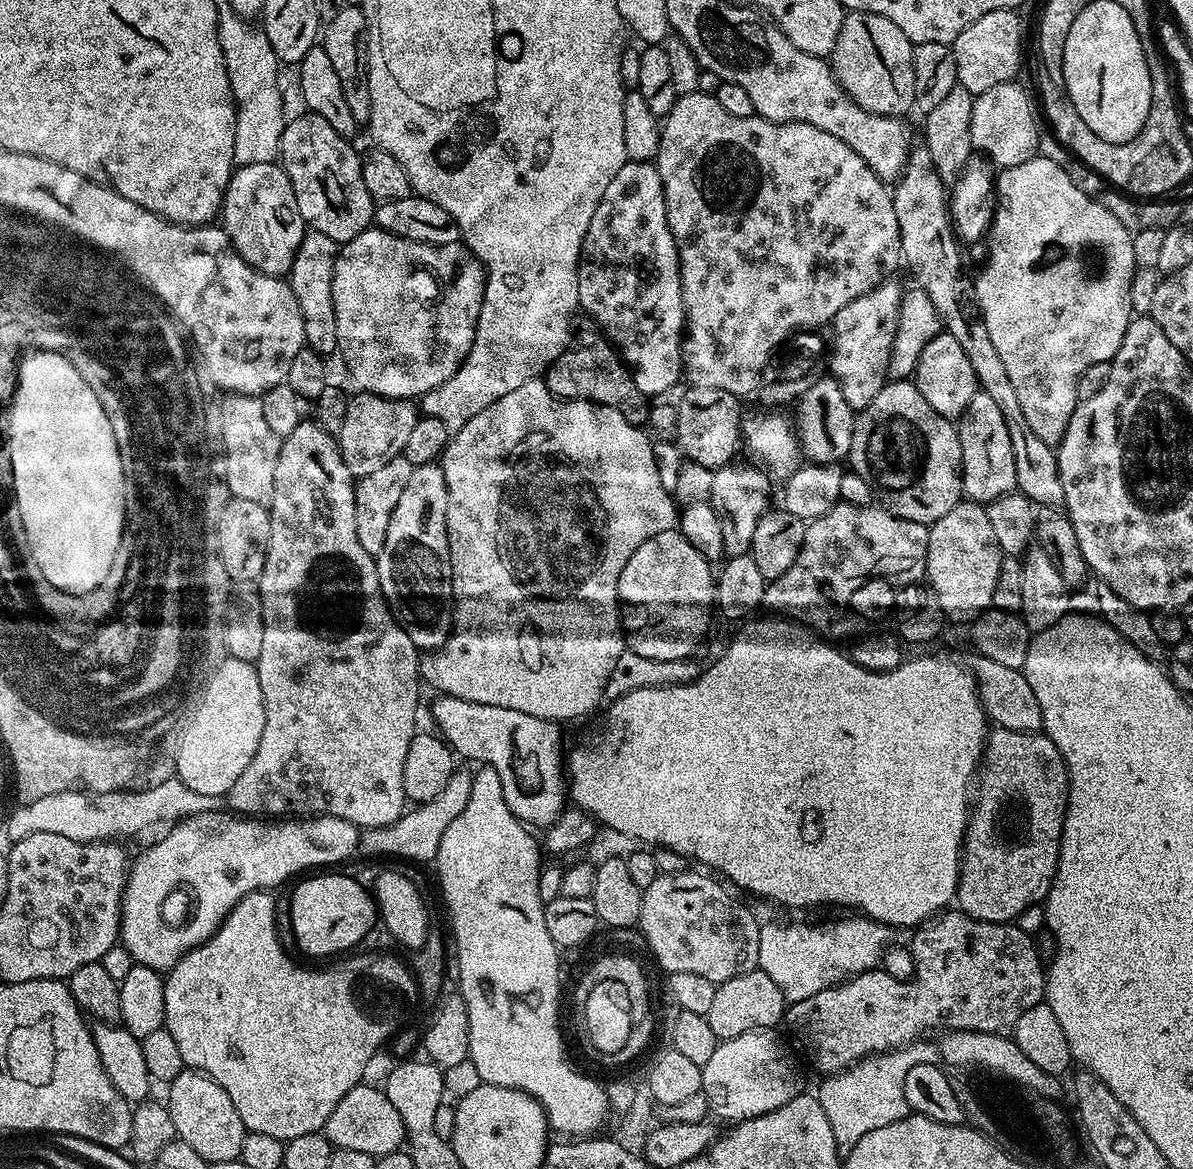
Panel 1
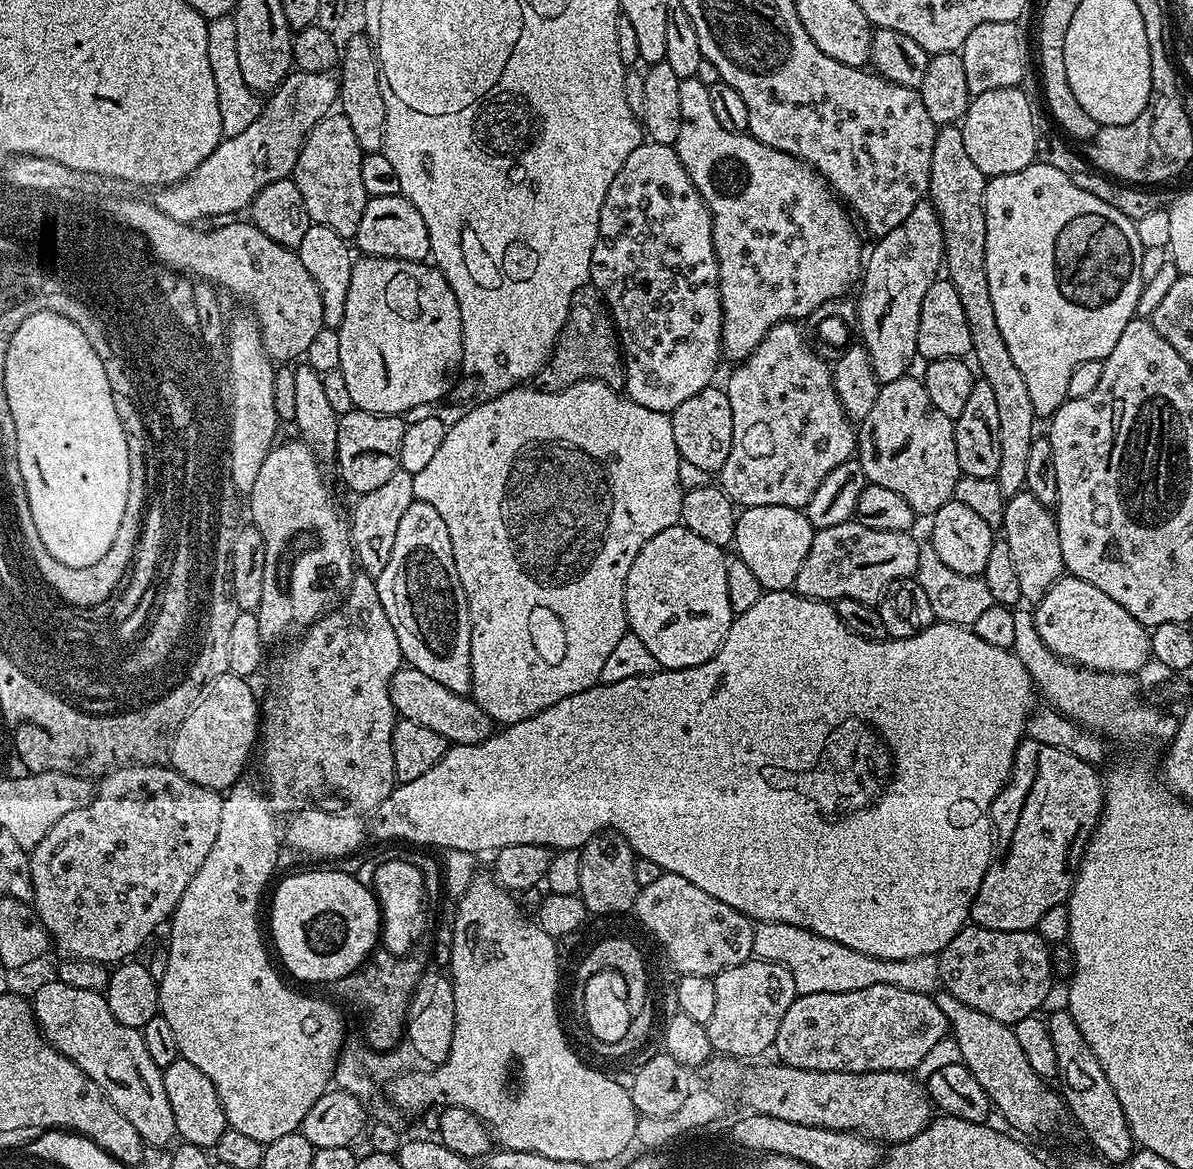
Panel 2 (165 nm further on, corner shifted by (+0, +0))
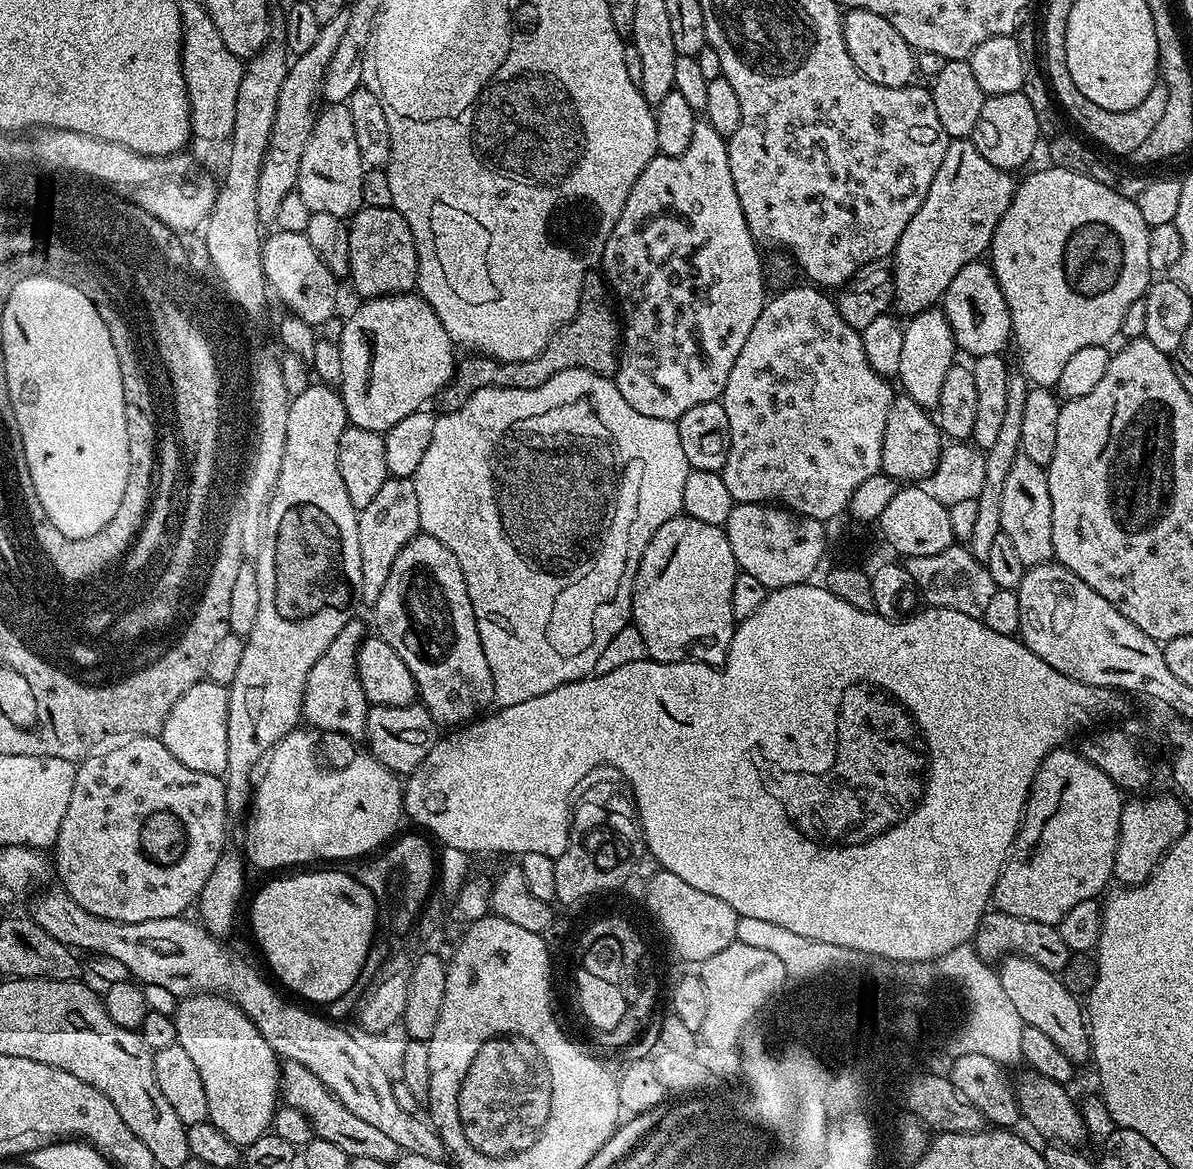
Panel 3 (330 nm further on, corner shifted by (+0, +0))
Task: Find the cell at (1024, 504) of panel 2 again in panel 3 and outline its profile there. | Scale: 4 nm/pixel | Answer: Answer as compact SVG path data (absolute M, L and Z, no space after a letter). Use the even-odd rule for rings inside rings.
M1022 454L1017 456L1010 474L1006 478L1006 487L1002 490L1002 522L1000 530L1010 538L1018 558L1026 566L1047 564L1054 556L1054 526L1052 525L1052 503L1048 473L1036 462L1030 462Z

